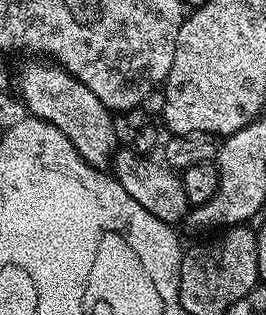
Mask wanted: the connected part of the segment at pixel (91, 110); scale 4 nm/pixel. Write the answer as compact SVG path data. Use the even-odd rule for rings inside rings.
M29 59L17 77L17 89L21 92L21 101L32 116L51 123L71 139L71 147L92 167L102 171L110 168L113 155L119 148L117 129L113 126L114 114L89 88L83 87L75 75L62 69L56 63L45 59Z

